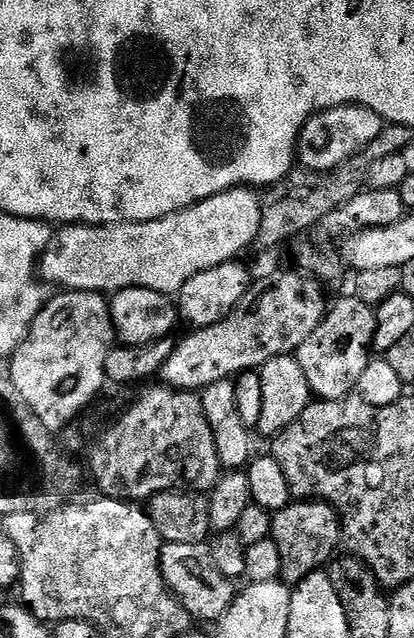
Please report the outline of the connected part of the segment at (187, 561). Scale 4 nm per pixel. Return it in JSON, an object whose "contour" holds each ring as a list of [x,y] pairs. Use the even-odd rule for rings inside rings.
{"contour":[[[167,543],[160,550],[162,579],[168,584],[168,591],[186,607],[188,614],[197,622],[219,622],[234,603],[238,592],[233,578],[222,575],[214,563],[211,548],[204,543]]]}

